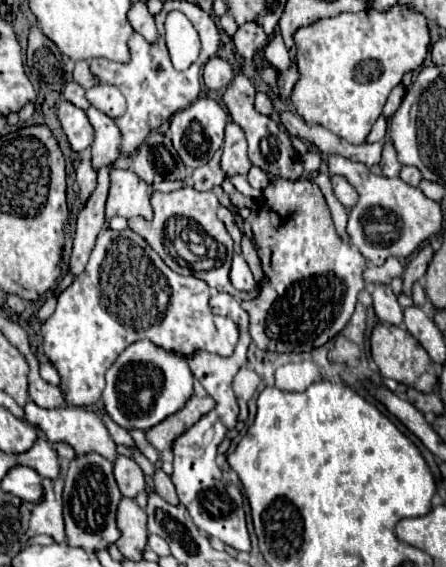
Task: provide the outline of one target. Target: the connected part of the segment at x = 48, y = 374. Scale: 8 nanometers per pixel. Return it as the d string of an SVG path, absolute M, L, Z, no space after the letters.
M41 363L39 365L39 373L41 373L41 377L47 383L51 383L51 385L57 385L59 383L59 373L55 371L55 367L51 367L51 363Z

